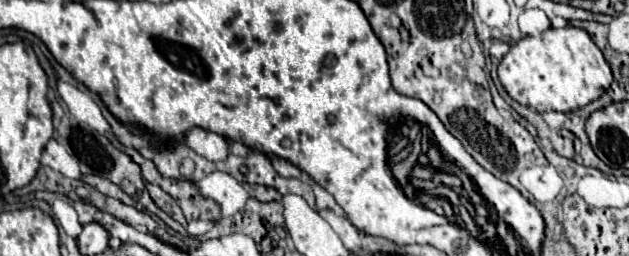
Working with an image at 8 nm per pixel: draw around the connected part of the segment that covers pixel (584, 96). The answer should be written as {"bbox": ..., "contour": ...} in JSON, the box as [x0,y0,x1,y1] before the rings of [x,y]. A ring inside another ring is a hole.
{"bbox":[498,25,612,111],"contour":[[[566,25],[562,29],[550,27],[538,37],[524,37],[518,43],[514,43],[498,65],[498,77],[500,77],[502,87],[508,91],[508,95],[514,101],[518,101],[526,107],[534,107],[538,111],[550,111],[550,109],[574,111],[574,109],[584,107],[590,101],[598,99],[612,83],[610,65],[606,63],[598,45],[592,41],[588,31],[584,31],[580,27],[572,27],[572,25]]]}

